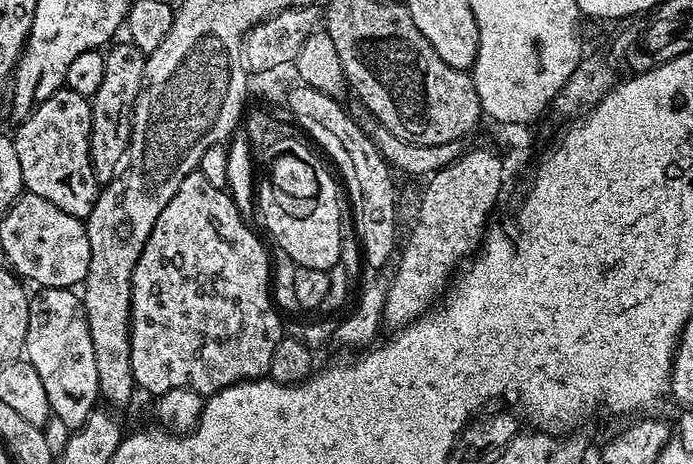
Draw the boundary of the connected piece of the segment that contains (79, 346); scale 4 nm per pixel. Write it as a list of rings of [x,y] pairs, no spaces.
[[[40,288],[37,293],[37,296],[33,295],[28,302],[28,329],[23,355],[28,364],[38,370],[38,379],[46,389],[46,398],[50,398],[52,415],[62,418],[66,426],[75,430],[97,409],[96,400],[101,399],[98,365],[94,362],[94,342],[90,342],[90,322],[86,318],[83,299],[73,289]]]

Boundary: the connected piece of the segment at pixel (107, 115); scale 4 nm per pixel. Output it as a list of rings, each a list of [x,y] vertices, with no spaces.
[[[131,42],[123,43],[113,43],[104,52],[106,70],[102,77],[102,86],[98,86],[98,90],[90,97],[92,129],[88,141],[90,142],[92,169],[97,181],[100,182],[114,179],[118,169],[125,163],[128,154],[128,140],[132,136],[134,106],[138,94],[144,88],[144,71],[148,57]]]

